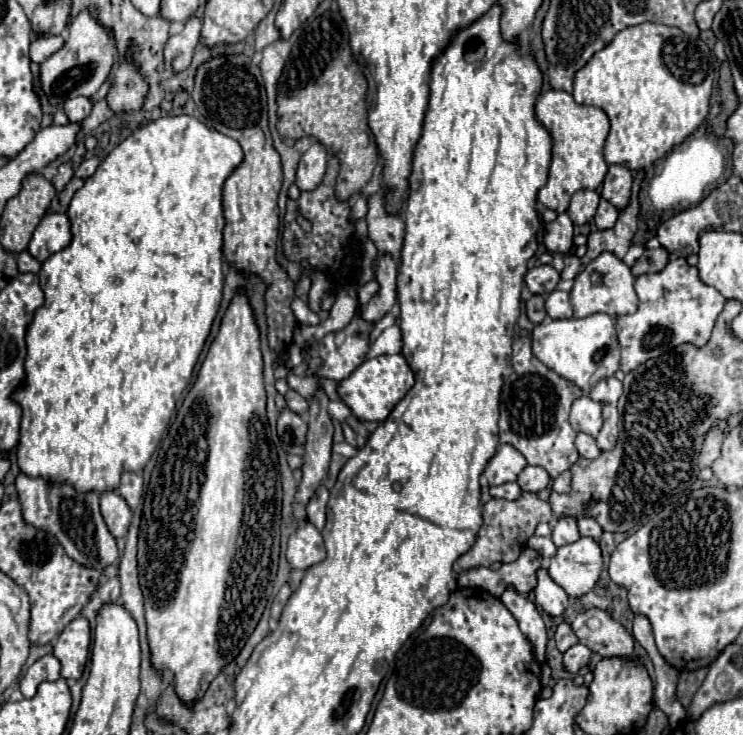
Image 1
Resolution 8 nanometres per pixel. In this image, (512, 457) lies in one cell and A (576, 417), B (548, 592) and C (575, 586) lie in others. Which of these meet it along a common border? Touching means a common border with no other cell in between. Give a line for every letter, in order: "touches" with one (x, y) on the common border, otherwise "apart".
A: apart
B: apart
C: apart

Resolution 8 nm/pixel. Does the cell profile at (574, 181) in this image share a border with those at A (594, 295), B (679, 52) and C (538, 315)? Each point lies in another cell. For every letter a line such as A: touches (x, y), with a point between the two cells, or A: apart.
A: apart
B: touches (606, 116)
C: apart

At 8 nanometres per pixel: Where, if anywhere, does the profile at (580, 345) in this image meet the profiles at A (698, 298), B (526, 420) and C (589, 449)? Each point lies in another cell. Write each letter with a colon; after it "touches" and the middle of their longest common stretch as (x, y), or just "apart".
A: touches (617, 341)
B: touches (551, 368)
C: apart

